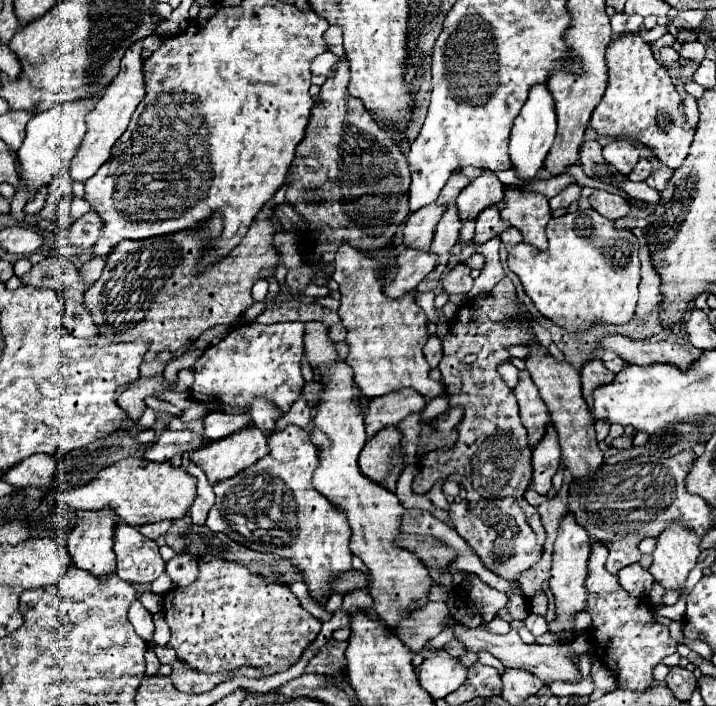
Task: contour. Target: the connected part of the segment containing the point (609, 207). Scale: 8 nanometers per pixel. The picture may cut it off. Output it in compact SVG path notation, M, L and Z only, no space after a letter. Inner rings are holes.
M594 189L594 193L590 195L590 205L604 217L608 219L620 219L630 211L630 205L626 199L622 199L620 195L602 191L602 189Z

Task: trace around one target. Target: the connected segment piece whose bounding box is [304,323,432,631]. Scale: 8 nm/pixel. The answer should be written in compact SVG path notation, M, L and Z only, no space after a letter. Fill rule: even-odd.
M308 323L304 333L306 359L312 367L320 371L322 383L326 385L326 391L324 395L320 395L320 405L314 415L312 443L320 447L320 467L316 469L312 483L324 497L328 497L338 509L346 513L352 529L350 549L364 561L372 577L370 595L374 599L374 611L392 631L398 631L402 619L408 619L414 611L422 609L428 603L432 577L414 553L404 551L394 543L404 513L398 497L360 471L358 455L366 443L364 415L354 403L360 395L360 389L354 383L352 369L344 363L344 359L336 355L334 343L328 339L326 331L328 327L322 323ZM414 603L416 609L408 611L408 607Z

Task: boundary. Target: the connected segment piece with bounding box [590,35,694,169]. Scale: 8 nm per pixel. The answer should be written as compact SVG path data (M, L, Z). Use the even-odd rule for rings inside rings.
M622 35L620 39L612 41L606 47L606 61L608 61L608 73L610 73L608 87L606 87L602 101L598 103L598 107L594 109L594 113L590 117L590 125L596 129L598 135L636 139L636 141L652 147L654 155L664 165L678 169L688 155L688 147L692 143L694 131L688 131L688 129L682 127L684 125L684 113L680 111L680 95L674 89L670 73L666 69L662 69L662 65L654 59L650 45L640 35Z

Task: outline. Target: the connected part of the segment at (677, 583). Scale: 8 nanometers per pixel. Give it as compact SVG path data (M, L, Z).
M672 523L656 537L656 547L652 551L650 573L664 589L680 589L684 593L684 581L690 569L696 565L700 555L700 535L682 527L682 523Z

